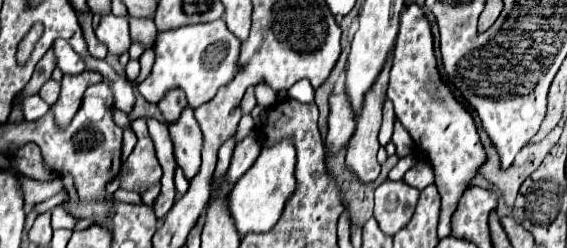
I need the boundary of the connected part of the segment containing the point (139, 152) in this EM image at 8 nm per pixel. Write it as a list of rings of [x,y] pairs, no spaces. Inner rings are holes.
[[[144,118],[130,120],[130,128],[136,132],[138,144],[122,164],[120,188],[138,192],[138,188],[142,188],[142,184],[158,184],[160,182],[162,166],[156,158],[154,144],[148,136],[146,120]]]

